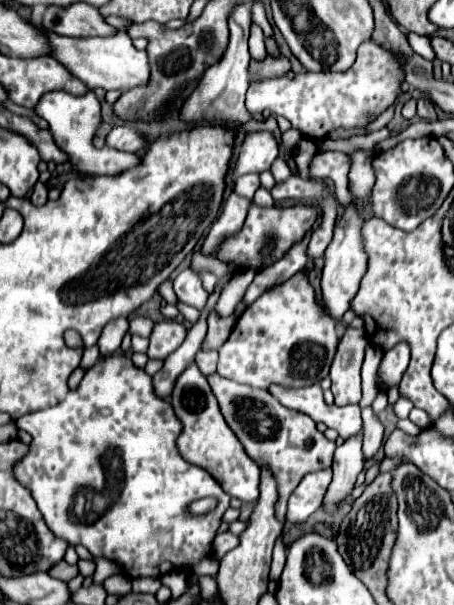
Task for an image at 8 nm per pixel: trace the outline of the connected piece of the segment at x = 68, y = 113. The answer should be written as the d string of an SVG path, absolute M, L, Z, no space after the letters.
M65 90L47 92L47 94L43 94L43 100L37 102L35 112L43 120L47 120L49 130L51 130L57 146L69 154L69 162L79 172L99 174L99 176L111 174L113 176L113 174L119 174L119 172L139 164L139 156L135 156L135 154L111 150L107 145L97 149L91 144L91 140L99 128L99 122L101 122L101 106L99 106L99 100L95 98L93 90L89 90L85 96L73 96L73 94L67 94Z

